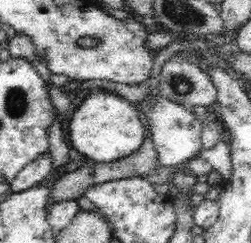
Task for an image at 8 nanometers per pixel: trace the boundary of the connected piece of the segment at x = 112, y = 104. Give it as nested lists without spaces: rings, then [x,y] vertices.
[[[103,90],[85,97],[68,123],[68,137],[74,152],[82,153],[96,163],[119,160],[138,149],[144,141],[144,130],[134,103],[118,93]]]

